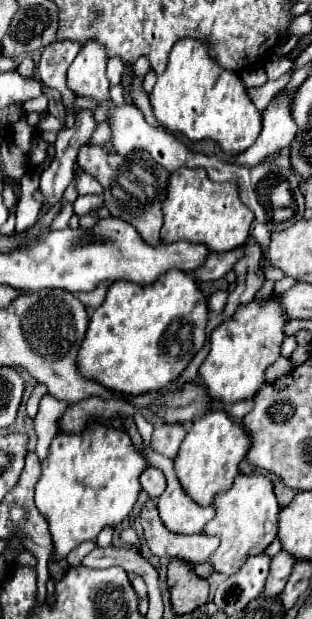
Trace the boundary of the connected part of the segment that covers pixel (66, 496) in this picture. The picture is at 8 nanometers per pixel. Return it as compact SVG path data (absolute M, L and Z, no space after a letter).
M91 424L91 428L83 434L57 434L51 444L51 454L43 462L41 480L35 486L35 506L47 520L55 542L53 560L63 560L81 542L95 540L103 528L115 528L117 524L121 524L141 492L139 476L145 468L145 458L135 450L125 430L105 430L103 426Z

